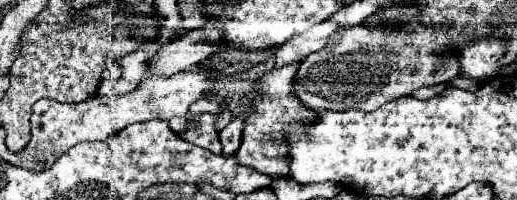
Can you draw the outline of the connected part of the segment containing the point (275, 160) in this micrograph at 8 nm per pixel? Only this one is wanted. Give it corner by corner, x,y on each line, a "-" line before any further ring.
296,60
296,62
292,62
292,64
286,64
286,66
282,66
282,68
272,68
272,70
268,70
266,74
262,74
262,78
258,80
258,84
254,86
258,98
256,98
254,104
252,104
250,116
244,120
242,148
236,152
236,160
240,160
240,164
246,164
246,166
258,170
260,174
270,176
270,178
290,178
290,172
288,172
288,170
290,170
290,164
288,164
290,154
288,154
288,142
284,140
284,138
286,138
286,130
284,130
284,128
288,128
288,124
292,124
292,122
314,124
314,122
318,120
318,114
316,114
312,108
306,108
306,106
298,100
298,96
294,94
294,86
292,86
292,84
294,84
294,76
296,76
298,68
300,68
300,60

